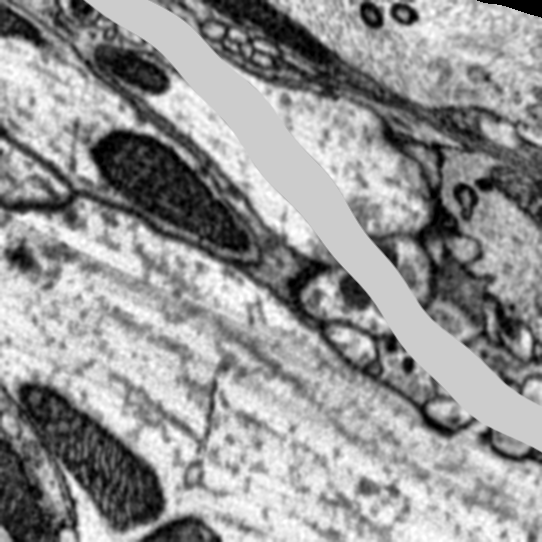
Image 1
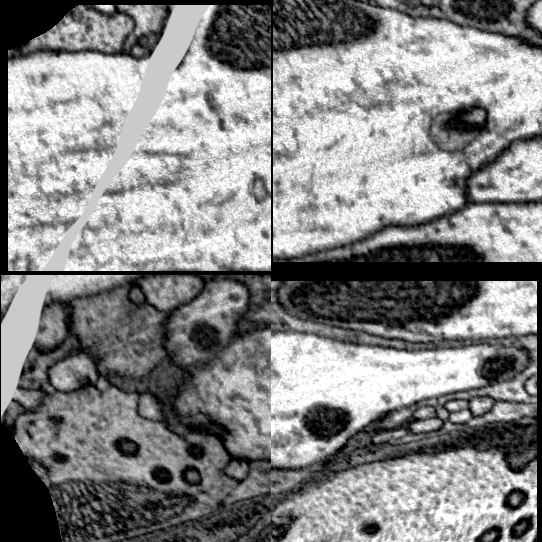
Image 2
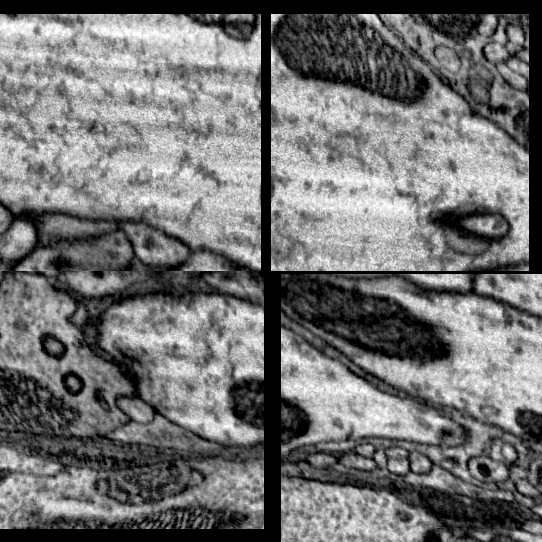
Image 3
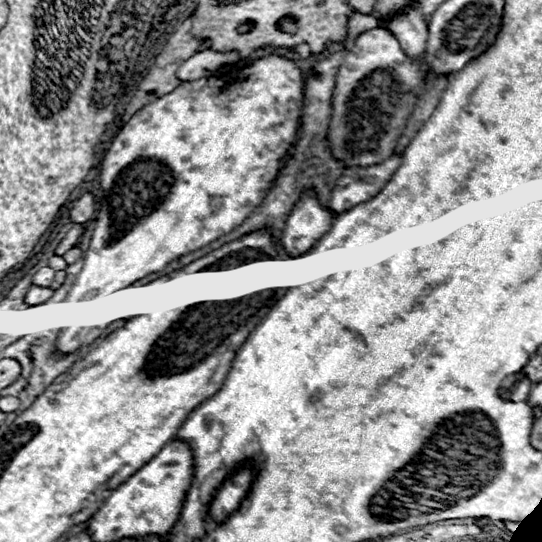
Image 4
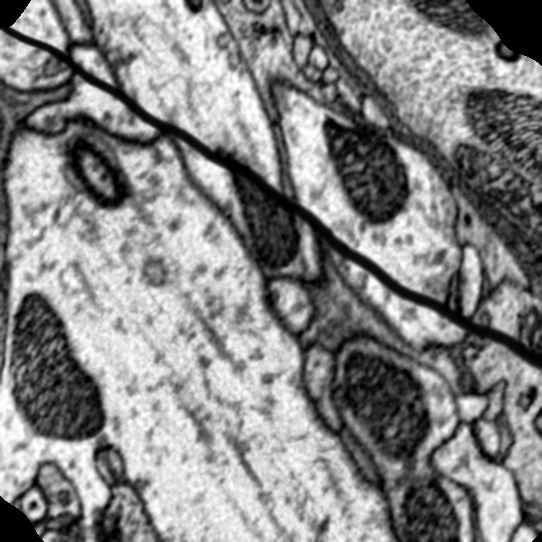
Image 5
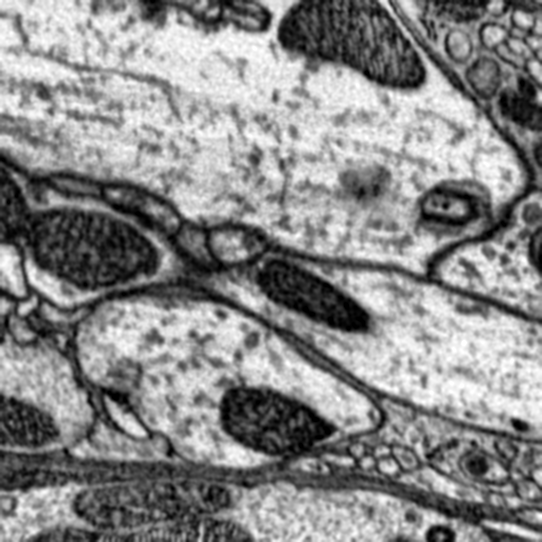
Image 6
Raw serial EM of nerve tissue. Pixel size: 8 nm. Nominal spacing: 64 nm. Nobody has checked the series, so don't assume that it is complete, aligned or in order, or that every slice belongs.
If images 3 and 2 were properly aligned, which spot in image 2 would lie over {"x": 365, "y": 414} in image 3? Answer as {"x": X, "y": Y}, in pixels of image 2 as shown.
{"x": 410, "y": 382}

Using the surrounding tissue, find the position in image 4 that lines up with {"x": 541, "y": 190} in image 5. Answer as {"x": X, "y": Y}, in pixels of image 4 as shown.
{"x": 109, "y": 15}

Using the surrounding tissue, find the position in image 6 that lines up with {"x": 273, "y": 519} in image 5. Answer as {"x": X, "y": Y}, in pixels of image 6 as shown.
{"x": 95, "y": 92}

